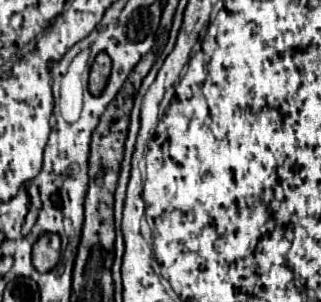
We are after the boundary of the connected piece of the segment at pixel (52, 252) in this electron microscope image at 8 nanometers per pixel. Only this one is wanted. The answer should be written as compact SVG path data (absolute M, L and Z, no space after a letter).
M41 234L33 244L33 266L39 272L49 272L61 258L61 240L57 234Z

